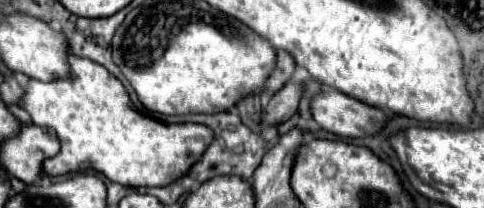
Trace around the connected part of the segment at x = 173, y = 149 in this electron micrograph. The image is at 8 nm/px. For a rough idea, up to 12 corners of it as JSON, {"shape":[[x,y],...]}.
{"shape":[[69,55],[19,107],[55,129],[49,175],[125,187],[179,179],[213,139],[135,111],[123,83]]}

